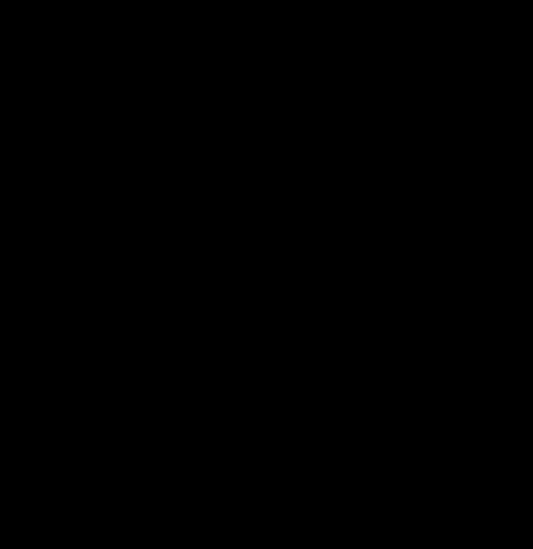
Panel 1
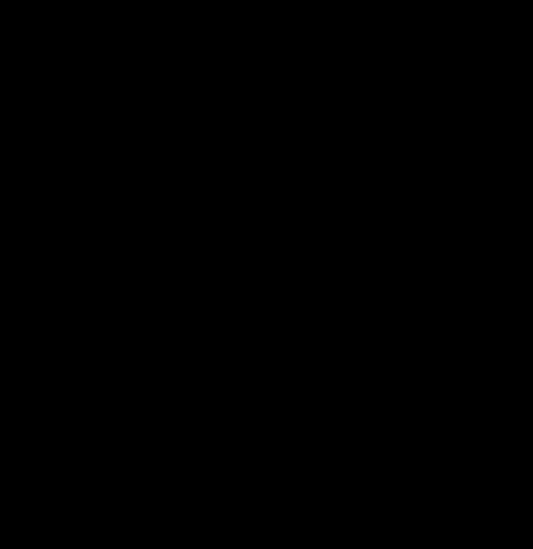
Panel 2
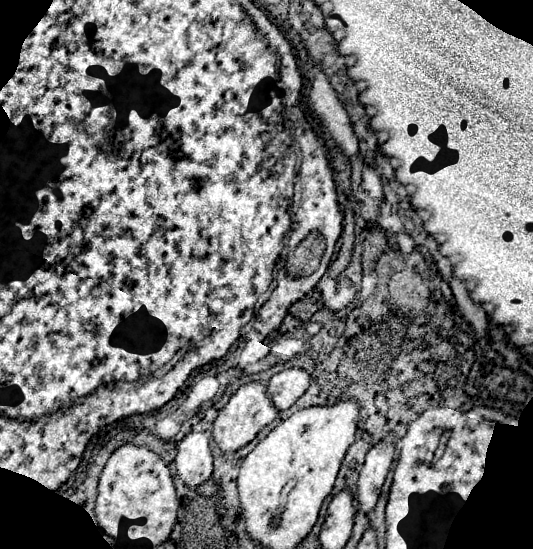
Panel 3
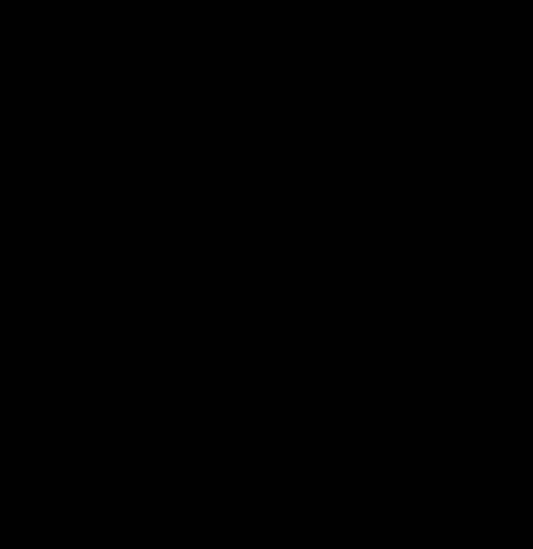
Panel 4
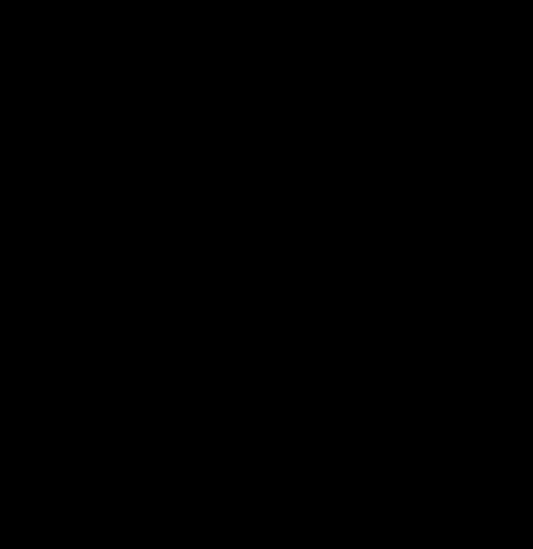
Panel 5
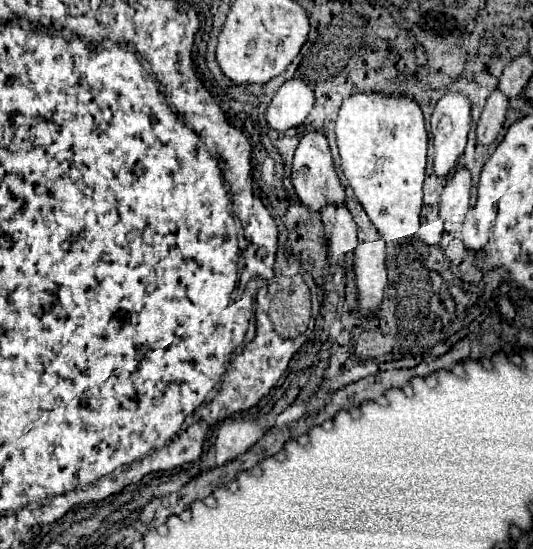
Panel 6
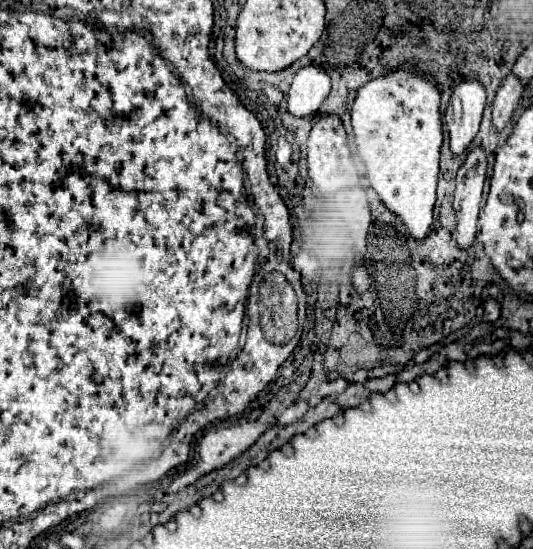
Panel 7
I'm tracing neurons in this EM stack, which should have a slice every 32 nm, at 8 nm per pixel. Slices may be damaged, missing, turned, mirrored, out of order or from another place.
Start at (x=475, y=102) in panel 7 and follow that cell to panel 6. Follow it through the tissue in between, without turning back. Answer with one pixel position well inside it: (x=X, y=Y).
(x=451, y=123)

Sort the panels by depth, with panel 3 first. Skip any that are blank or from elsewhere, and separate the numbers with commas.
3, 7, 6

